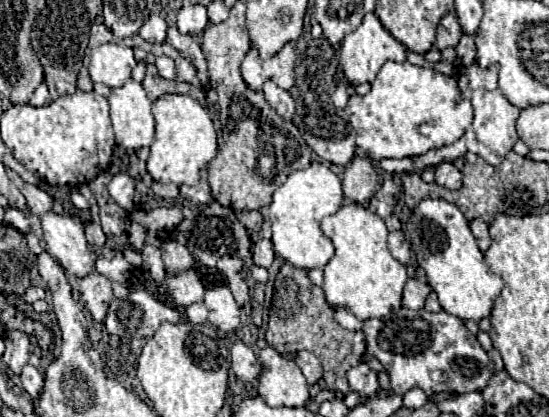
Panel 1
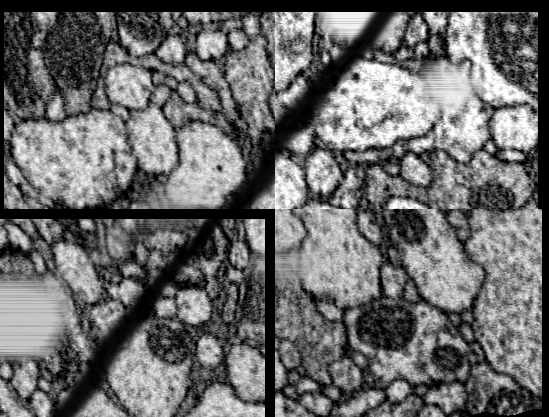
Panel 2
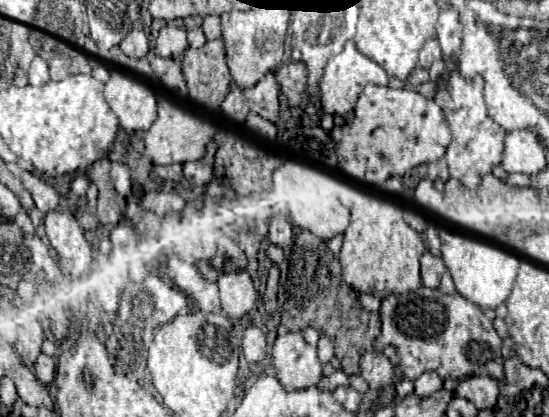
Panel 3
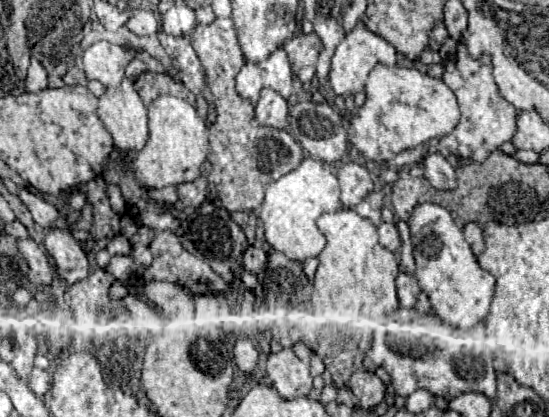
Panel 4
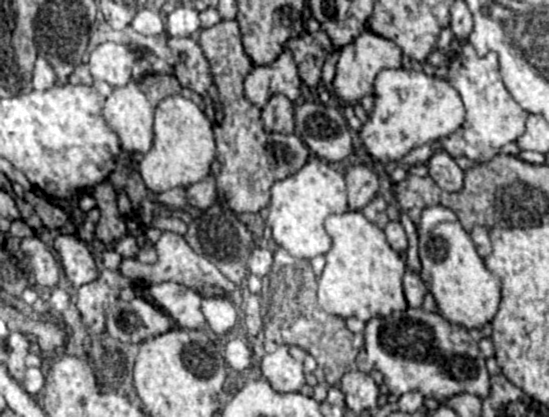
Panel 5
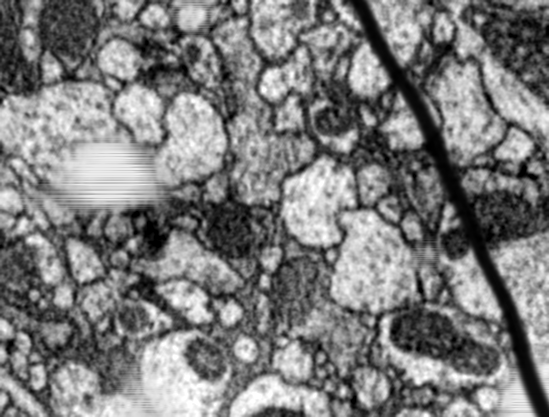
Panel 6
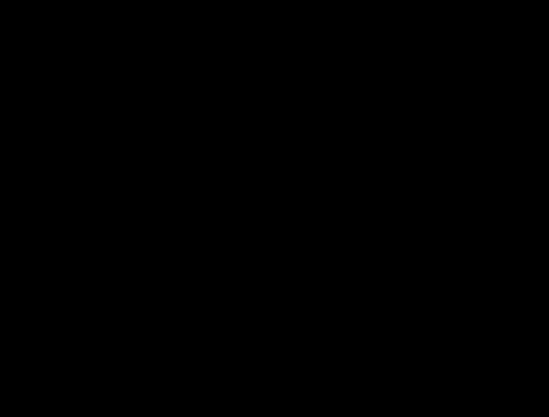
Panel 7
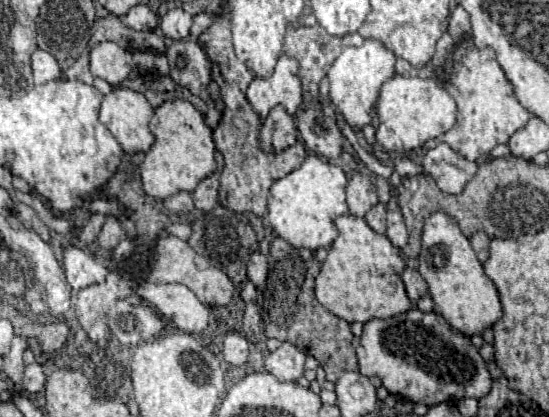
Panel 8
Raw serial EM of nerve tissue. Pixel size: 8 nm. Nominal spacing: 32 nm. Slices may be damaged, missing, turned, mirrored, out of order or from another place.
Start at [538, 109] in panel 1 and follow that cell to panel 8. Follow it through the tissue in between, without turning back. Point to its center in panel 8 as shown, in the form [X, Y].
[536, 137]

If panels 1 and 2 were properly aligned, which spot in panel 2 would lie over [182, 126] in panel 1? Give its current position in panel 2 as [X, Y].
[207, 154]

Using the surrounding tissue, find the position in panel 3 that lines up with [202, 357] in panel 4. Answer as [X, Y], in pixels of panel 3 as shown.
[208, 345]

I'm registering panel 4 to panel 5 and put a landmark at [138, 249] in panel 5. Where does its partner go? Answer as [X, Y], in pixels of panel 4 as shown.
[131, 248]

